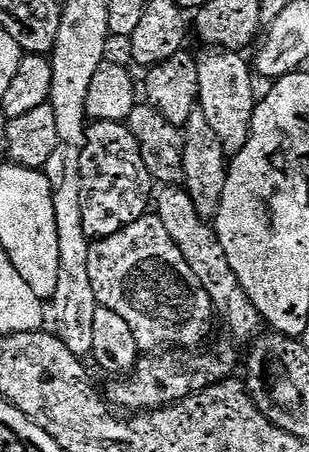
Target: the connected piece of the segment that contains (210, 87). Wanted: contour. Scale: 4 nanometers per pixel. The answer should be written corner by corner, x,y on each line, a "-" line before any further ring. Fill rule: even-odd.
209,50
199,60
199,86
207,111
210,115
211,126
215,126
215,134
219,134
221,144
226,153
236,154
243,150
249,137
249,129
253,127
253,110
259,100
253,97
253,80
255,72
244,60
242,53
237,50

